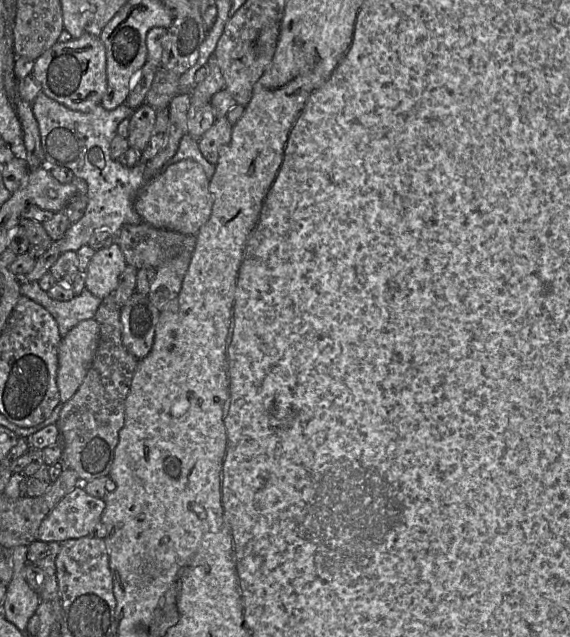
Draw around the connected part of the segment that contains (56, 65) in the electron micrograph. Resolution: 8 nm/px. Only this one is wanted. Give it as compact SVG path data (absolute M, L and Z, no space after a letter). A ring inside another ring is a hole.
M83 34L78 39L61 43L57 42L34 61L33 77L41 85L42 91L53 100L69 109L88 113L100 103L107 90L107 55L105 45L100 37Z

